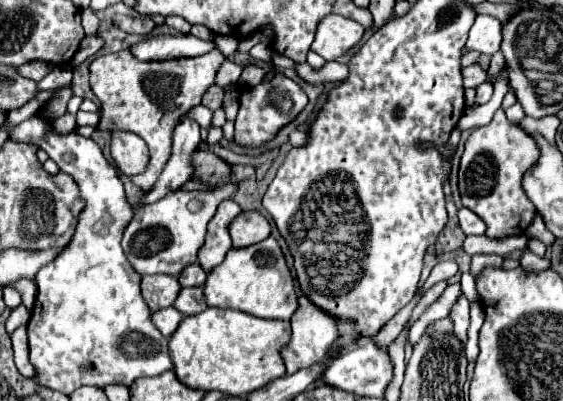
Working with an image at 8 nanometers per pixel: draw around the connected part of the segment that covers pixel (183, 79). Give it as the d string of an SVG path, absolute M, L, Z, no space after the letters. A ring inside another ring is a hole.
M219 48L195 58L177 58L163 62L139 62L129 50L121 50L107 56L97 56L91 70L91 90L101 100L101 130L111 132L111 128L135 132L149 146L149 168L141 176L131 176L129 180L143 192L149 192L169 160L173 146L173 128L189 112L189 108L199 104L199 98L215 82L215 74L223 64L223 54Z

